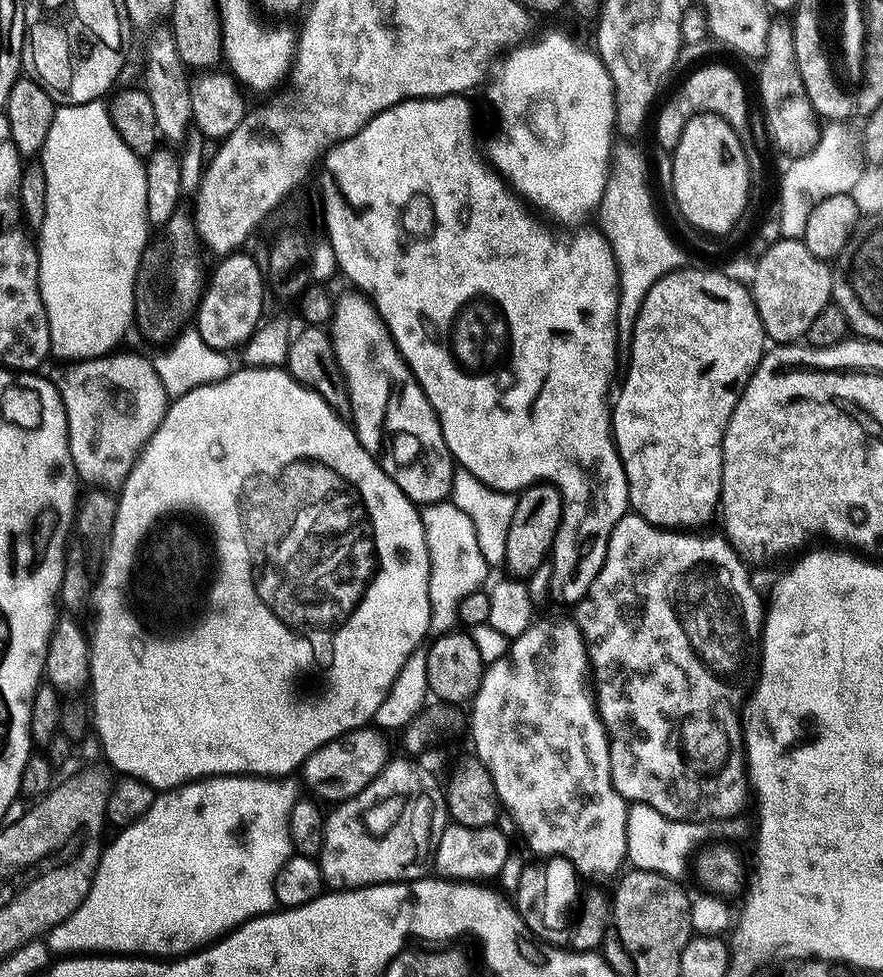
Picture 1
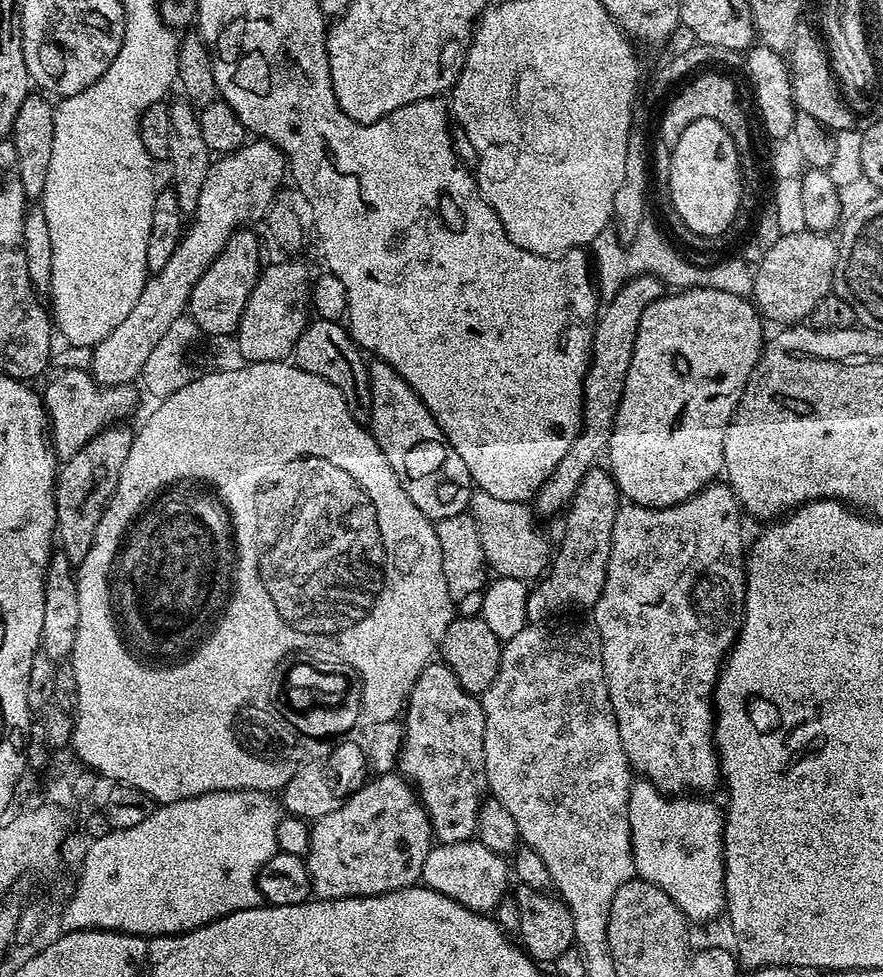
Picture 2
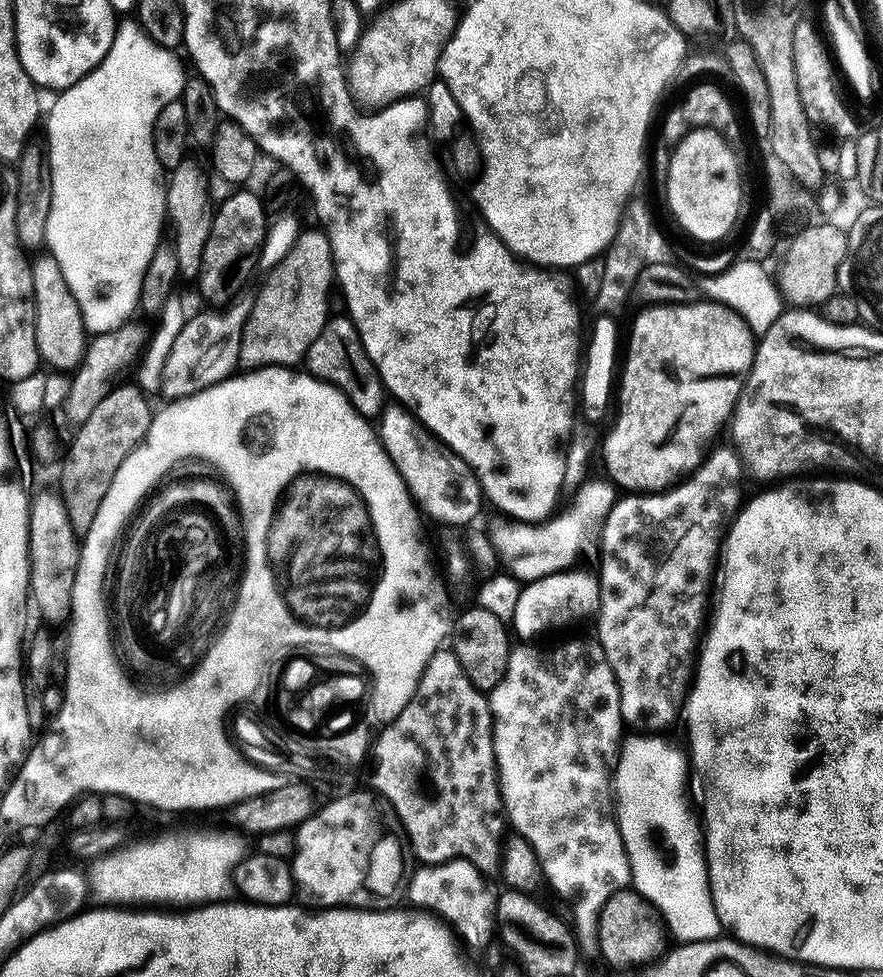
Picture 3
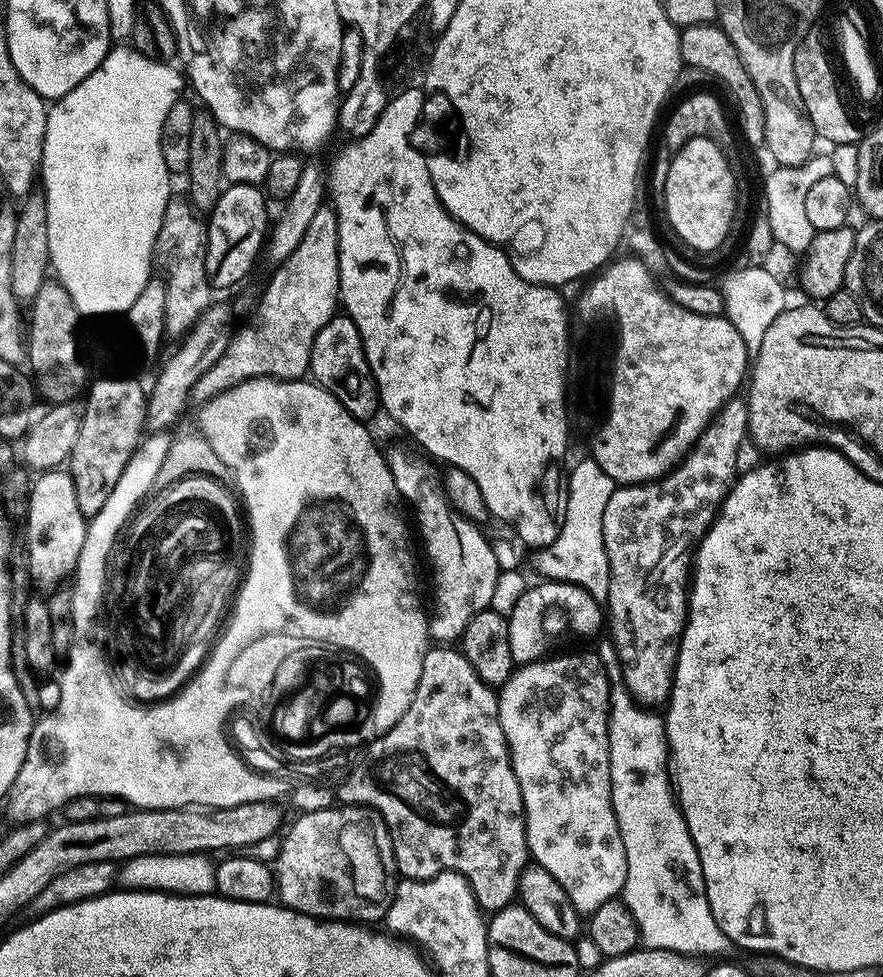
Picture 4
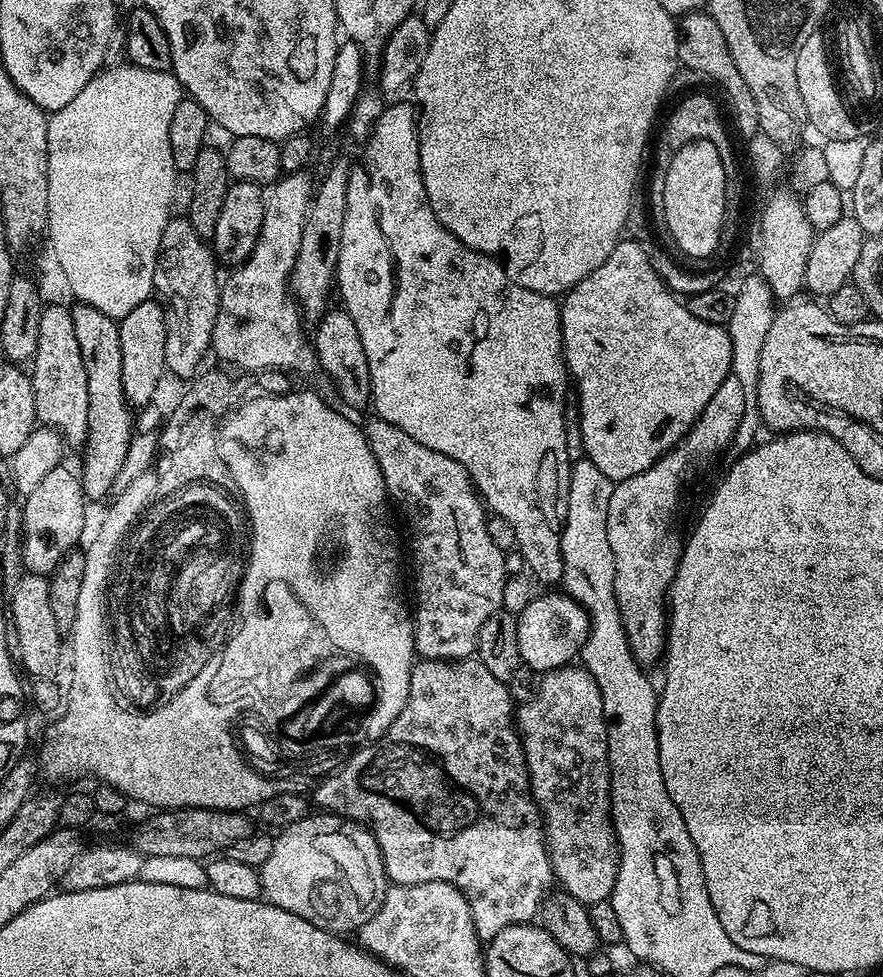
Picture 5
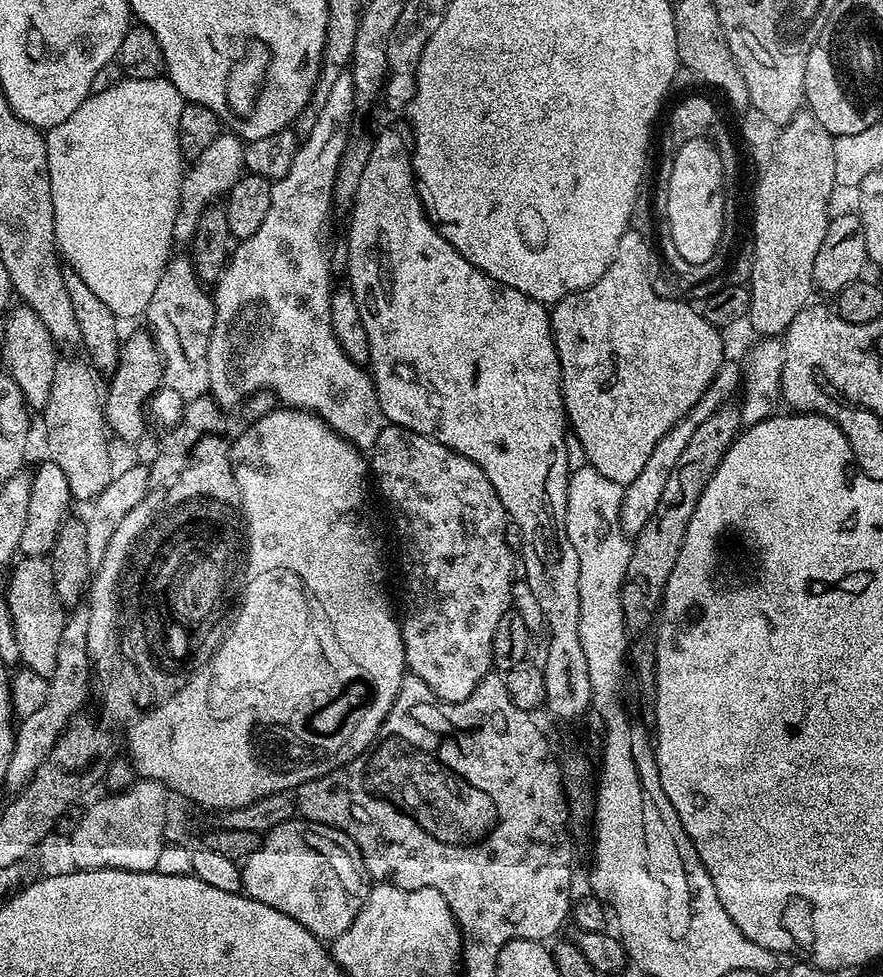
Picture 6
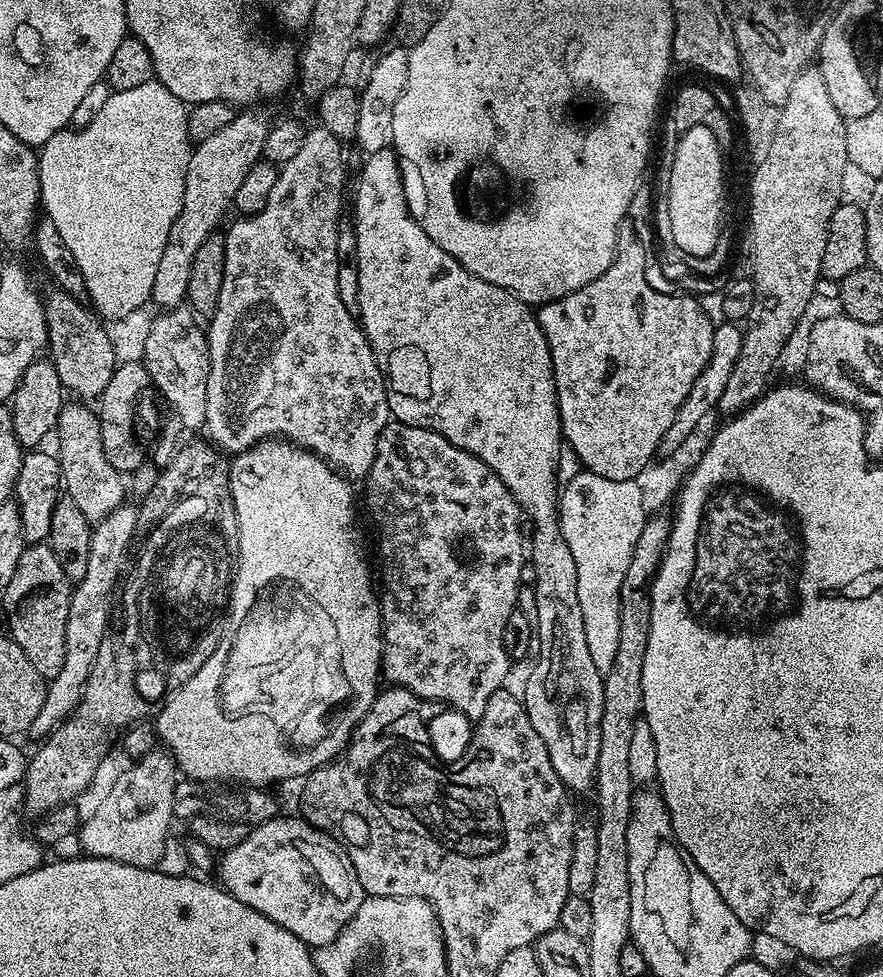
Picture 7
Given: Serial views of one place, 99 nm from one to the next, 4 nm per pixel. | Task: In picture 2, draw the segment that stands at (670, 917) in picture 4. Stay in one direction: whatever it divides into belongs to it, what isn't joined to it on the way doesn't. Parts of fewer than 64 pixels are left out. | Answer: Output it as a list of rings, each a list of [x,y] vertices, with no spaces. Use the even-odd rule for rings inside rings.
[[[640,778],[630,790],[628,813],[632,831],[632,861],[636,864],[635,875],[649,880],[654,886],[666,890],[670,898],[682,910],[689,921],[712,920],[726,908],[724,898],[724,818],[725,813],[716,809],[712,798],[677,798],[665,794],[651,782]]]

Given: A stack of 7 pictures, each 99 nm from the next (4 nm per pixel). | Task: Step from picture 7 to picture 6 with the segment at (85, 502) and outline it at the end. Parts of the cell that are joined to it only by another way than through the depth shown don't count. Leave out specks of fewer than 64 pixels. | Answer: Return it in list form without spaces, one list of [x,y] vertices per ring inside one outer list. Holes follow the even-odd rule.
[[[61,359],[57,363],[54,382],[50,382],[50,398],[42,409],[42,416],[44,436],[48,439],[47,455],[56,463],[58,470],[66,474],[73,501],[91,502],[112,481],[114,467],[112,452],[108,449],[110,433],[104,417],[102,388],[96,385],[93,369],[81,360]]]

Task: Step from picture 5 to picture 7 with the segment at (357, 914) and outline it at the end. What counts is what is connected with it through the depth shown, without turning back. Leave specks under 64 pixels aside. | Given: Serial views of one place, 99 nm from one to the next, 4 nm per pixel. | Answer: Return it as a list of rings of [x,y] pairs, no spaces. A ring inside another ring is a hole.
[[[279,814],[264,824],[255,825],[248,836],[238,842],[238,846],[219,857],[218,872],[219,868],[219,883],[225,892],[238,898],[238,902],[250,906],[250,910],[266,914],[270,922],[278,922],[282,930],[290,930],[294,938],[298,938],[313,950],[326,946],[326,942],[334,942],[346,922],[354,918],[360,903],[366,899],[366,893],[358,882],[358,874],[350,862],[348,851],[334,837],[318,830],[296,814]]]

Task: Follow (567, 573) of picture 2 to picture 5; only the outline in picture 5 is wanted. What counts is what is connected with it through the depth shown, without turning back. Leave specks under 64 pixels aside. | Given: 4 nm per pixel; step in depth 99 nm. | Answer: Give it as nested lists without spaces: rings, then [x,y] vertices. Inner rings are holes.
[[[552,592],[549,596],[537,595],[516,616],[520,663],[525,669],[533,668],[536,674],[571,665],[584,649],[590,630],[586,609],[571,596],[557,592]]]

